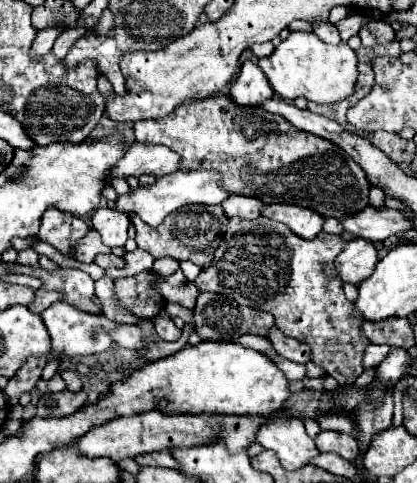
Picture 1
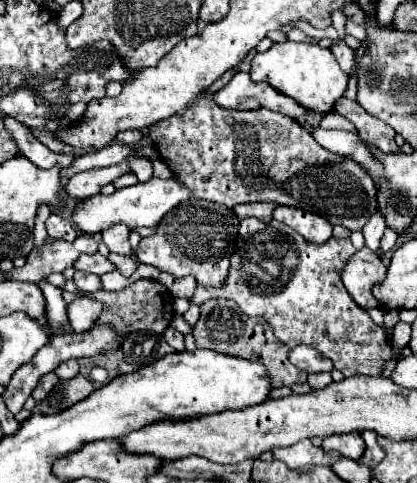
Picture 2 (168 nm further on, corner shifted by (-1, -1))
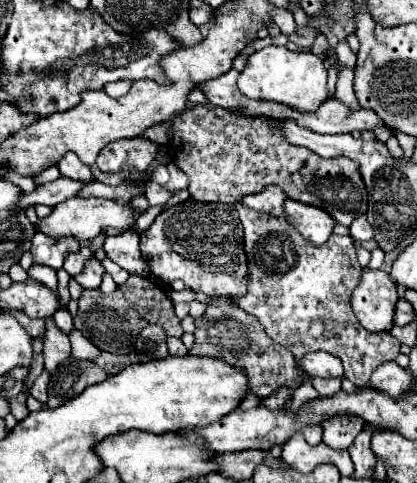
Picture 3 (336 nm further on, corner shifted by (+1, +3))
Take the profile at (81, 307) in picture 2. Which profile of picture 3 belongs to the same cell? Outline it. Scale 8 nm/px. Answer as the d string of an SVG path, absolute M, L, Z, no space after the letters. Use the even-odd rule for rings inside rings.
M73 330L69 334L69 338L71 338L71 346L73 346L73 352L71 352L73 356L85 358L85 360L95 360L99 356L99 350L87 338L83 338L81 332L77 334L77 330Z

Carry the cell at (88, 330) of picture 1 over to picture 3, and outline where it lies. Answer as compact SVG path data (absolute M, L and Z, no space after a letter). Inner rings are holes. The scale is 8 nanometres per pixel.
M33 264L33 266L29 268L29 272L27 272L27 274L29 274L29 278L33 278L33 280L37 280L37 282L45 284L47 288L57 290L57 274L55 274L55 270L53 270L53 268Z

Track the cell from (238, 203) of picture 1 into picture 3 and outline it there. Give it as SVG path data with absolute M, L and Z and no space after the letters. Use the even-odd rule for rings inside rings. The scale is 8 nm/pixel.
M267 186L263 192L257 194L249 194L243 198L243 204L247 208L259 210L259 212L267 212L267 214L275 214L281 216L283 214L283 202L289 196L279 188L279 186Z

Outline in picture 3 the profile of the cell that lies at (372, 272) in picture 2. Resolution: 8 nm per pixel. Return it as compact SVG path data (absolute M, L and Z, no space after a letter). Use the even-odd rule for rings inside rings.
M365 268L359 286L353 290L351 306L365 330L389 332L395 326L393 314L397 300L397 288L389 274Z

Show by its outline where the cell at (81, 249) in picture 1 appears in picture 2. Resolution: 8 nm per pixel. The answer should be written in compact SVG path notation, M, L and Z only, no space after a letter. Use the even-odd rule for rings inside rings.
M81 234L75 242L65 240L51 240L47 238L43 246L33 248L27 256L27 264L21 268L13 268L5 272L5 280L19 280L39 284L53 272L63 272L65 268L73 266L81 254L95 254L97 240L91 234Z

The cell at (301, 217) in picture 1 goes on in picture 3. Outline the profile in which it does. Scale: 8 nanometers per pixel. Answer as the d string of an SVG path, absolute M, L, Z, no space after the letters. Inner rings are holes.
M285 202L285 214L289 220L297 226L299 234L307 240L311 240L315 246L321 246L327 242L327 238L333 232L333 218L325 214L325 210L317 210L317 206L305 206L303 202Z

